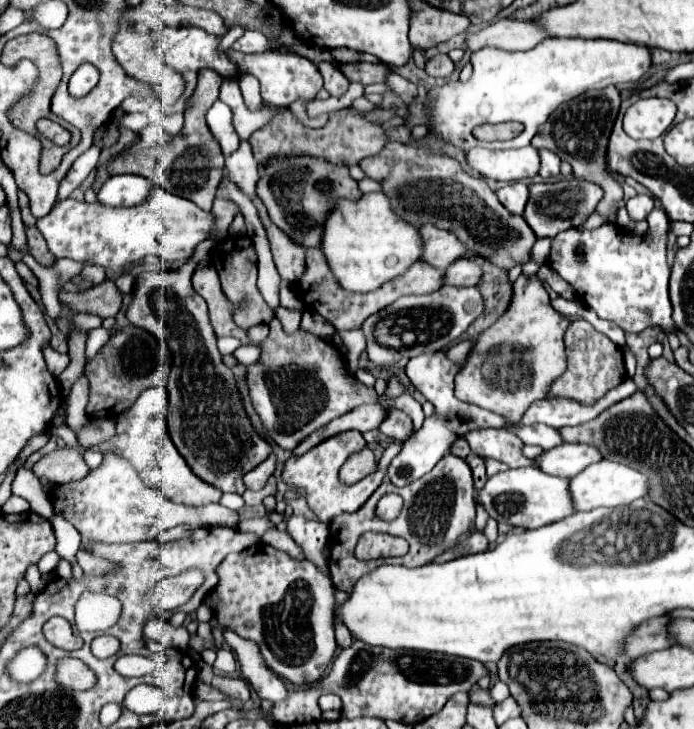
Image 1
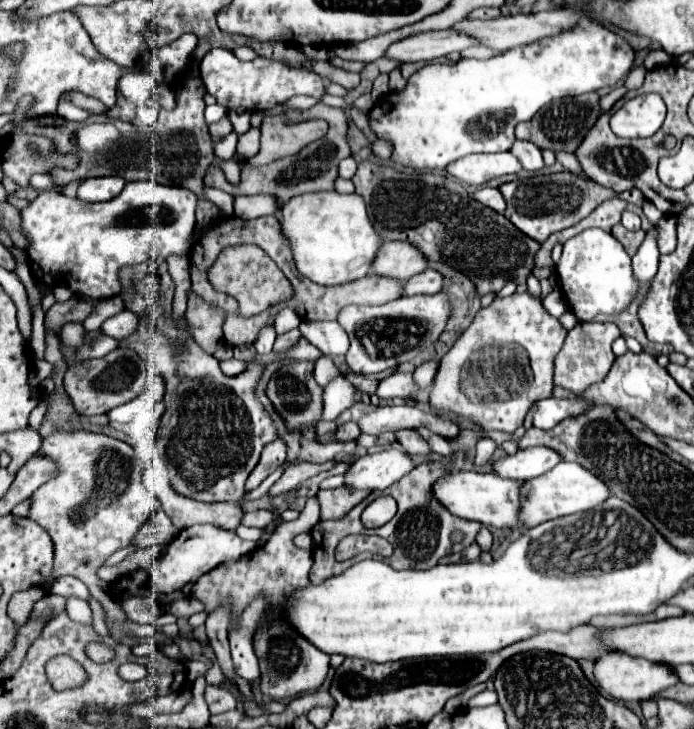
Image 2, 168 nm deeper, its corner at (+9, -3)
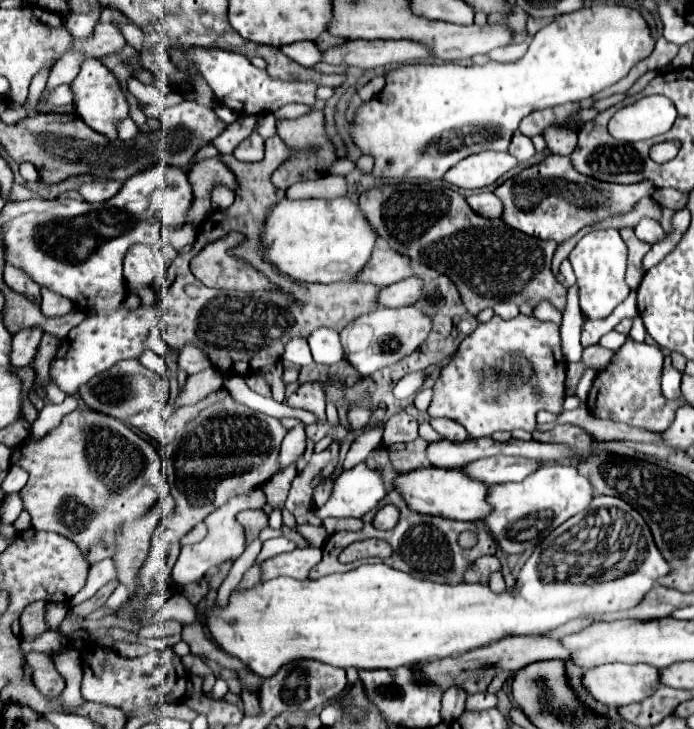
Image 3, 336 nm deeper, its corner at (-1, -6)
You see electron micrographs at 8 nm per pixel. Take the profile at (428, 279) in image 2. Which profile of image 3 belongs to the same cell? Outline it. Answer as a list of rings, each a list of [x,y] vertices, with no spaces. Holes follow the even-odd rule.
[[[408,277],[392,287],[384,287],[380,291],[380,305],[382,307],[404,307],[414,305],[424,295],[424,281],[420,277]]]

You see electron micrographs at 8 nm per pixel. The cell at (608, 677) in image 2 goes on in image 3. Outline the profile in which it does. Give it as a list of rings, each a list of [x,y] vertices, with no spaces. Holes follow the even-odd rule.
[[[608,663],[584,671],[584,685],[598,701],[624,707],[650,697],[660,687],[660,671],[644,663]]]

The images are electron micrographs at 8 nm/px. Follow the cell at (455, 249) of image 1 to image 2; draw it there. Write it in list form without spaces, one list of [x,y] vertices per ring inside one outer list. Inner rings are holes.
[[[382,242],[378,256],[374,256],[372,272],[394,280],[408,280],[422,272],[426,264],[428,260],[408,242]]]

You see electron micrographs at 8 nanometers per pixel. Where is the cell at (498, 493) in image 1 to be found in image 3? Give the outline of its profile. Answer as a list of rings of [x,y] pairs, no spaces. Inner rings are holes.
[[[416,469],[406,475],[400,475],[396,481],[396,489],[406,499],[406,503],[414,507],[414,511],[424,515],[442,515],[446,519],[456,521],[484,521],[494,509],[488,503],[488,485],[464,475],[462,469]]]

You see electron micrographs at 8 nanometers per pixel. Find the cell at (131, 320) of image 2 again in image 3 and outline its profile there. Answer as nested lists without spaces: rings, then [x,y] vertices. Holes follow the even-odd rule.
[[[148,333],[148,337],[146,337],[146,345],[148,345],[148,349],[156,351],[158,355],[164,355],[164,353],[166,353],[166,343],[164,343],[156,333]]]

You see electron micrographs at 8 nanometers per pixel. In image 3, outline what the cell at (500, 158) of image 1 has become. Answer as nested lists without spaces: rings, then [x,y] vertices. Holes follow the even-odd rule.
[[[484,151],[456,163],[444,175],[444,181],[462,189],[482,189],[498,181],[504,173],[508,173],[516,165],[518,165],[518,159],[508,153]]]

